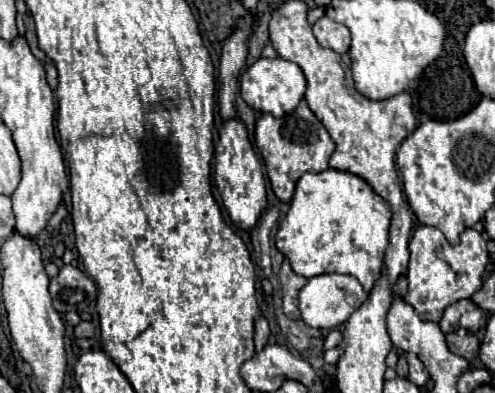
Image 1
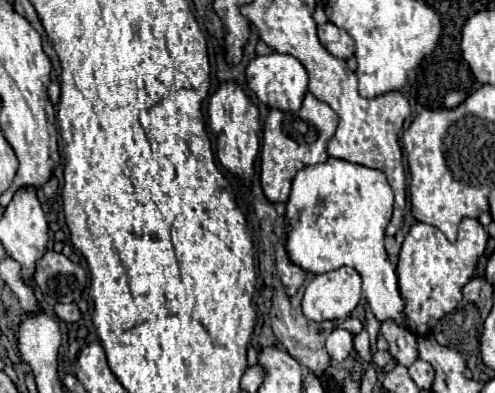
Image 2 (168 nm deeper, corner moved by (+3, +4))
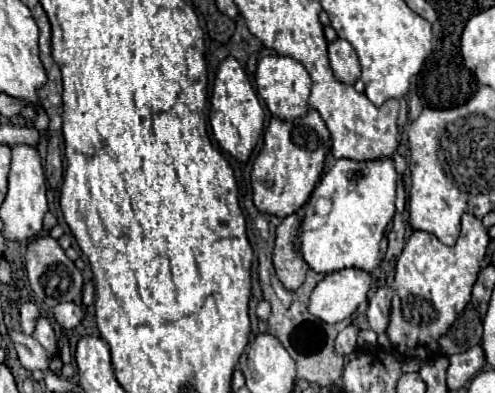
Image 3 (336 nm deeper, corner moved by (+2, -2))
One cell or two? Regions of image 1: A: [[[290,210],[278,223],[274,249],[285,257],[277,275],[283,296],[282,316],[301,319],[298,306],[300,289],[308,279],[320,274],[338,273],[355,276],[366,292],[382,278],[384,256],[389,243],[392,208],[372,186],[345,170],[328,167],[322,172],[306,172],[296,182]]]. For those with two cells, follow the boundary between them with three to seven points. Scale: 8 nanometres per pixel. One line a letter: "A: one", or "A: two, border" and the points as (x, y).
A: two, border (285, 259), (297, 273), (307, 279)

